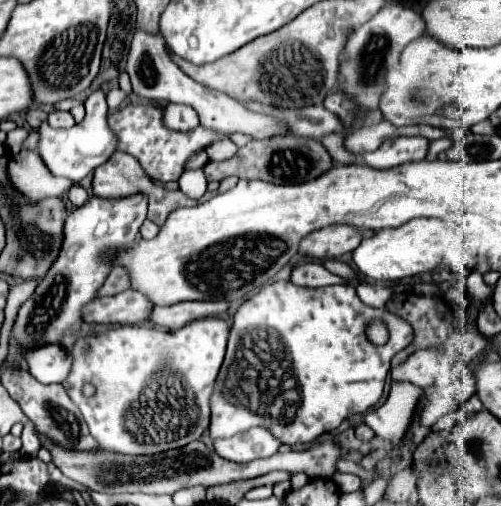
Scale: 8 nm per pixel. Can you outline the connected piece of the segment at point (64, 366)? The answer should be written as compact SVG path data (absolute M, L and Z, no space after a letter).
M45 346L27 354L27 366L43 384L63 382L71 370L71 354L61 346Z

